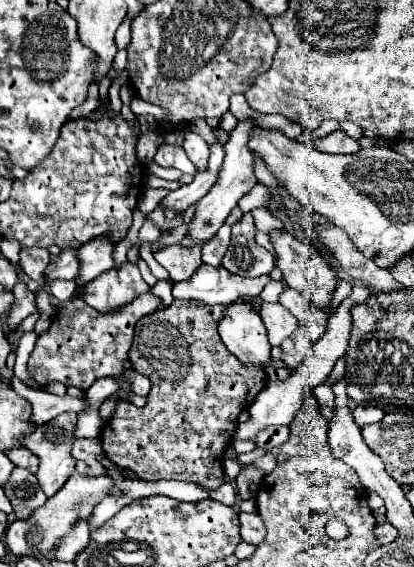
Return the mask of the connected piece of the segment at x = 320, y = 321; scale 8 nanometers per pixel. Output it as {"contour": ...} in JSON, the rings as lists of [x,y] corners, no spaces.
{"contour":[[[290,287],[282,291],[280,305],[284,305],[298,319],[298,331],[294,331],[294,335],[280,345],[282,361],[288,371],[294,373],[294,367],[306,361],[306,355],[314,351],[314,343],[324,335],[328,315]]]}

